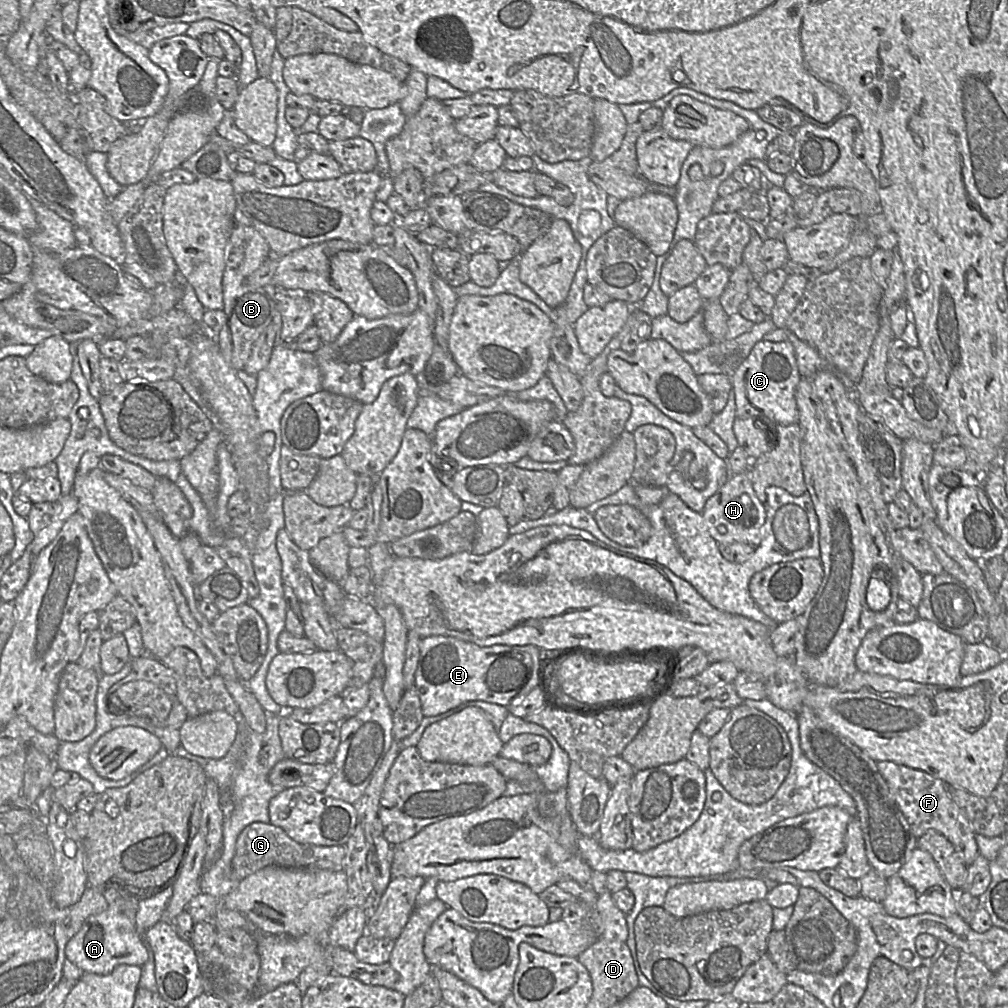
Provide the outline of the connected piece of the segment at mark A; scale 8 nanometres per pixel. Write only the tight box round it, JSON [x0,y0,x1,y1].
[66,897,148,975]

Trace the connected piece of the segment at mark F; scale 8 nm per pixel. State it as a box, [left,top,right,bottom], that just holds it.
[876,761,980,864]

